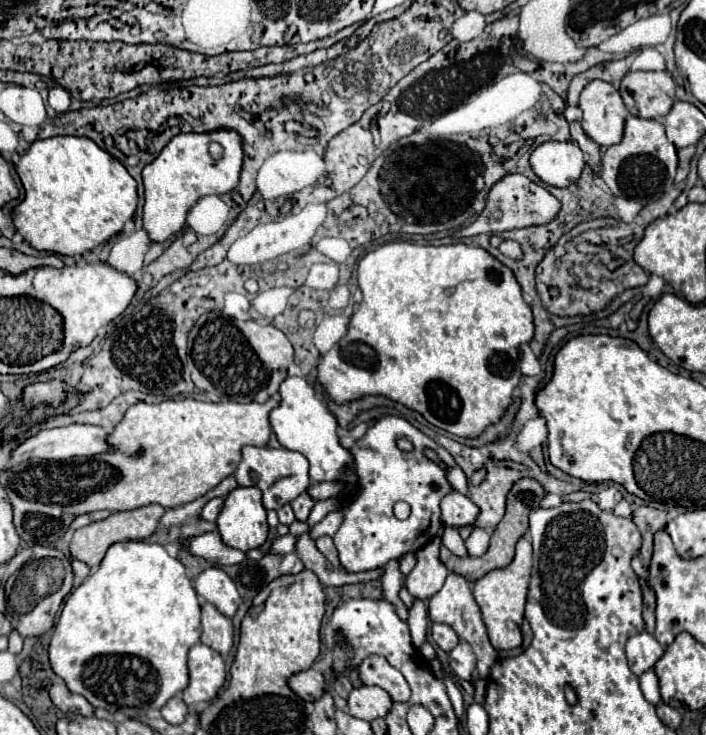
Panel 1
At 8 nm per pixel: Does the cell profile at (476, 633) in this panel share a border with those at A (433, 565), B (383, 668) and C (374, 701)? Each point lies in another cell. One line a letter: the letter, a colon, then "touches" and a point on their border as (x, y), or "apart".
A: touches (439, 589)
B: apart
C: apart

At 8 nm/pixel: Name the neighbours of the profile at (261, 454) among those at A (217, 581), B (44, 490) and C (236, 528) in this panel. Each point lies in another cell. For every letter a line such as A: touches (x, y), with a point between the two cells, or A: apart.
A: apart
B: touches (241, 453)
C: touches (260, 493)

